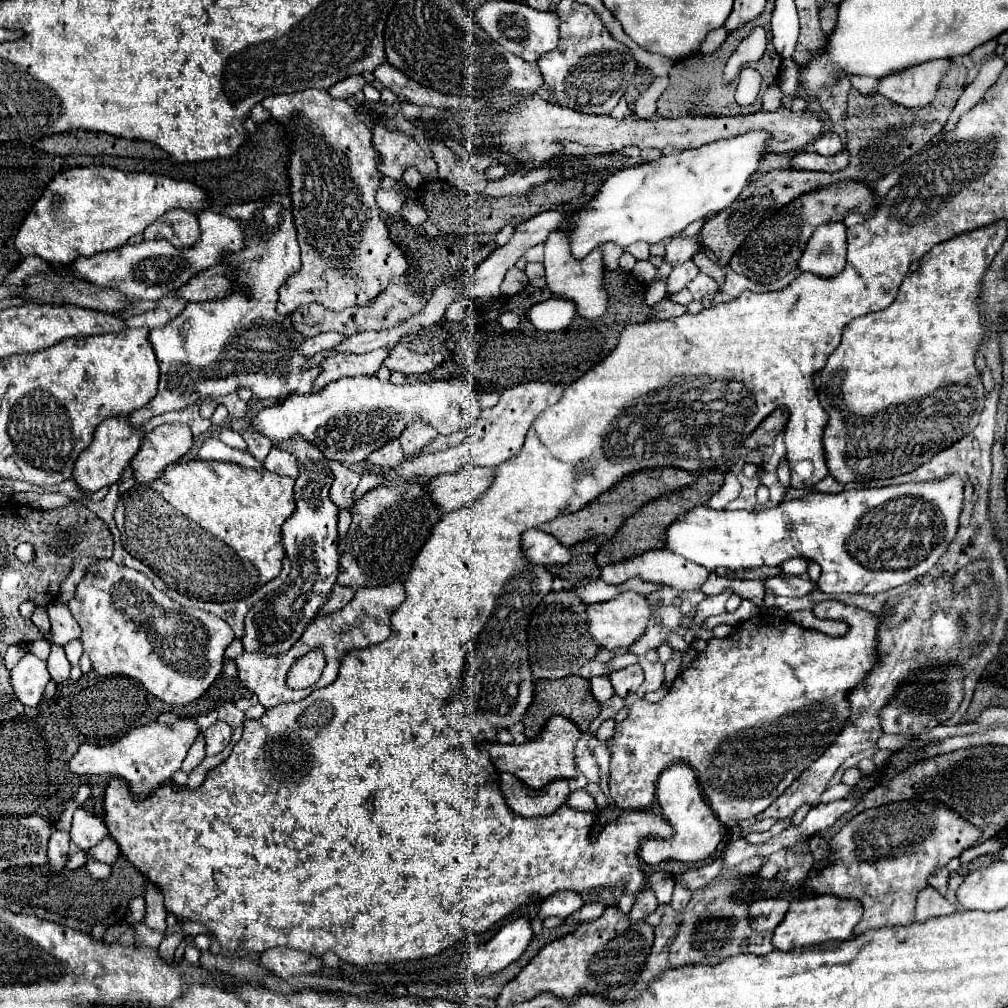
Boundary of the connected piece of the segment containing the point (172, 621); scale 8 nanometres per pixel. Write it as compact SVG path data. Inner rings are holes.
M112 559L90 565L84 579L76 585L74 597L66 605L82 629L82 649L88 653L92 669L98 675L124 675L136 679L148 693L170 705L188 705L202 697L202 693L218 677L224 663L224 651L234 641L234 631L226 625L226 621L200 609L180 607L158 591L146 575L118 565Z

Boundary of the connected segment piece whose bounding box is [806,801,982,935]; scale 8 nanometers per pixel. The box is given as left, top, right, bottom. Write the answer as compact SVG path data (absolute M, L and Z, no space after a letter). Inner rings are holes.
M892 803L868 809L856 815L832 839L834 863L816 877L806 879L806 887L814 893L830 893L842 899L856 899L864 907L862 921L854 935L870 929L910 925L914 923L916 895L928 887L928 877L952 857L974 845L982 835L980 829L960 819L954 811L928 803Z

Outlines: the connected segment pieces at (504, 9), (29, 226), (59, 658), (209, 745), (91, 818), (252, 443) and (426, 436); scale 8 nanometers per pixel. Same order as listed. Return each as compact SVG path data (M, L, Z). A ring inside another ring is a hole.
M494 1L484 3L476 13L480 27L496 41L502 43L508 51L522 57L526 63L536 63L538 57L552 51L558 45L558 15L550 11L534 11L526 5L510 3L510 1Z
M72 167L64 173L56 173L54 179L48 183L42 197L34 203L32 211L24 219L18 235L16 235L16 247L18 251L26 255L40 255L48 263L60 263L68 265L78 257L92 257L100 251L110 251L128 241L128 237L140 233L146 229L146 225L154 223L160 215L164 215L170 209L182 207L190 209L192 213L198 213L206 209L210 203L206 201L206 193L196 187L190 181L174 181L170 177L160 175L148 175L148 173L126 173L112 167Z
M52 647L50 657L48 657L46 663L48 663L50 679L54 683L62 683L62 681L66 681L70 677L70 663L68 663L62 647Z
M218 721L218 723L210 725L210 727L204 731L206 755L216 755L216 753L220 753L220 751L230 743L230 737L232 737L232 729L230 729L224 721Z
M82 807L74 813L70 837L72 837L72 843L76 843L80 849L90 849L108 835L110 833L108 833L108 827L102 817L92 815L92 813L84 811Z
M248 425L248 427L242 431L242 437L244 437L244 441L248 443L248 449L250 449L252 455L256 457L256 461L264 461L264 457L266 457L268 451L272 449L272 443L266 441L266 437L258 435L252 425Z
M412 423L402 435L400 435L400 445L402 445L402 455L404 459L414 457L420 453L422 447L426 447L438 433L432 431L432 427L426 427L426 423Z

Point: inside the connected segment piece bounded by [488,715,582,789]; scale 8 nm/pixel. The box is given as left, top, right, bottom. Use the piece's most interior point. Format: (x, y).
(551, 756)

